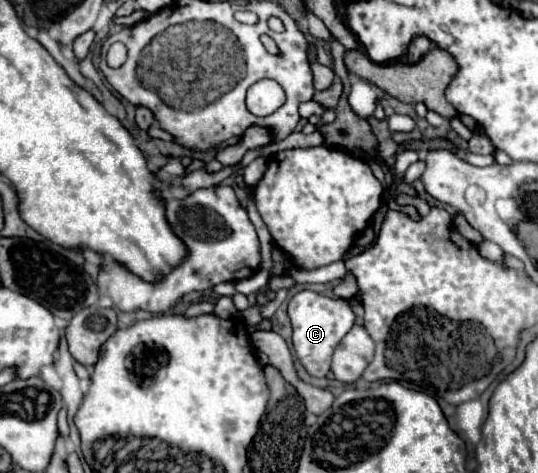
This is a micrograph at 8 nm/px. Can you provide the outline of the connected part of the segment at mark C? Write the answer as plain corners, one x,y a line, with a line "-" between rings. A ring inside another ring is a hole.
300,291
290,299
288,315
290,315
292,327
294,327
292,343
294,343
298,361
304,365
304,369
310,375
326,377
326,373
330,371
332,351
354,325
354,313
352,313
350,303
344,299
330,299
326,295
314,293
314,291

